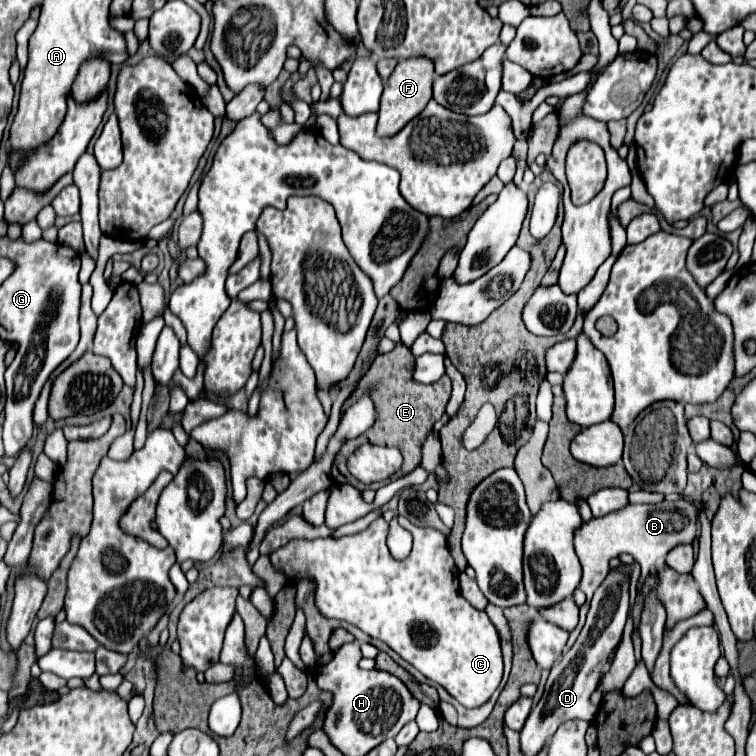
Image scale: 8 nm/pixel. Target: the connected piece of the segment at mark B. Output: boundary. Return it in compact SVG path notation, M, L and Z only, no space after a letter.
M680 499L680 501L662 501L658 505L628 505L616 513L610 513L606 517L584 523L574 535L574 547L576 547L576 553L580 557L582 571L584 571L580 589L590 599L610 569L608 561L612 557L618 557L620 553L630 553L634 557L634 561L638 561L641 567L637 584L637 591L639 591L650 569L662 565L664 557L676 545L692 543L698 537L702 511L706 511L704 501L694 503L688 499Z

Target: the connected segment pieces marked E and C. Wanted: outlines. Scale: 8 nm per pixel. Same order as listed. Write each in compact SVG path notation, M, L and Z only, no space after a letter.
M396 345L394 351L376 357L376 361L372 363L370 371L364 375L364 379L354 389L354 393L342 405L340 415L344 415L344 409L348 409L348 405L352 405L352 401L362 397L364 393L370 393L374 403L376 403L376 407L378 407L378 421L376 421L376 425L370 431L366 431L358 439L346 441L342 445L342 449L336 453L334 465L332 465L332 481L334 483L352 483L352 485L358 483L348 473L346 461L364 443L398 447L402 451L402 455L404 455L404 469L402 469L404 475L408 475L410 471L414 471L418 467L418 463L422 459L424 437L428 437L428 433L432 431L434 423L442 417L442 413L446 413L446 403L450 399L452 387L450 387L450 379L448 377L444 377L442 381L436 381L432 385L420 385L418 381L414 381L412 369L414 369L414 355L410 353L408 347Z
M380 517L366 531L356 535L344 535L338 539L292 539L284 547L276 549L270 555L272 567L286 575L288 583L302 579L312 579L316 585L316 607L328 619L340 619L356 625L366 635L388 643L404 661L414 665L430 681L440 683L460 705L472 709L484 705L502 681L502 647L500 635L486 615L472 607L460 593L458 569L448 553L446 537L430 527L416 527L410 521L402 519L402 527L396 519L388 523Z

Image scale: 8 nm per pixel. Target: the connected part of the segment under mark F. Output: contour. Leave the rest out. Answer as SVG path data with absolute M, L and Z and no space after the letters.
M410 57L398 61L396 69L384 83L384 93L380 101L380 119L378 119L378 135L390 137L398 133L410 119L414 119L432 99L432 81L434 81L434 63L428 57Z

